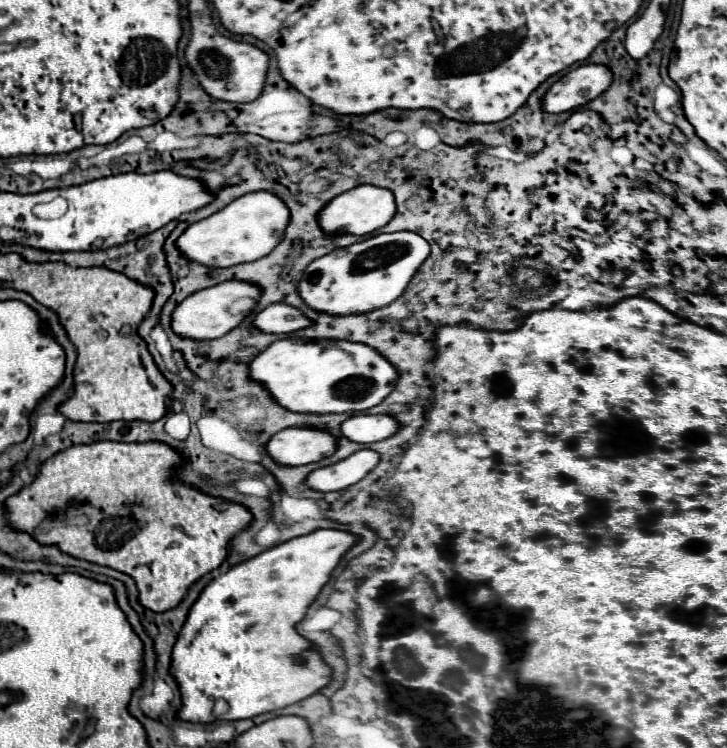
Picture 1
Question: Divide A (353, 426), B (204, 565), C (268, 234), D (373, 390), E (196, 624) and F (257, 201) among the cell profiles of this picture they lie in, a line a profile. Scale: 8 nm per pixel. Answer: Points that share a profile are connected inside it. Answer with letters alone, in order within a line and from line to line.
A
B
C F
D
E

